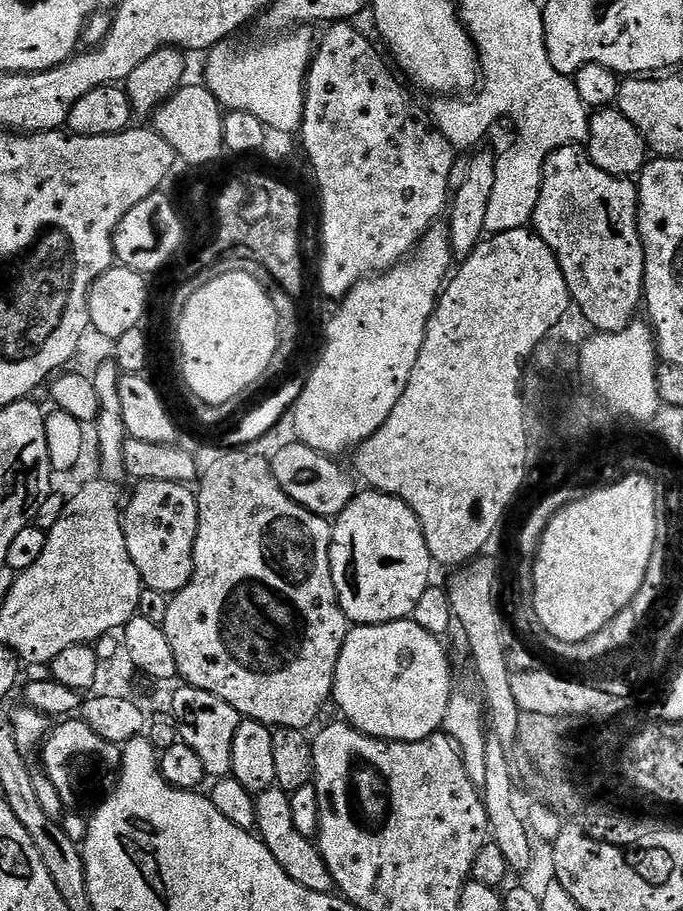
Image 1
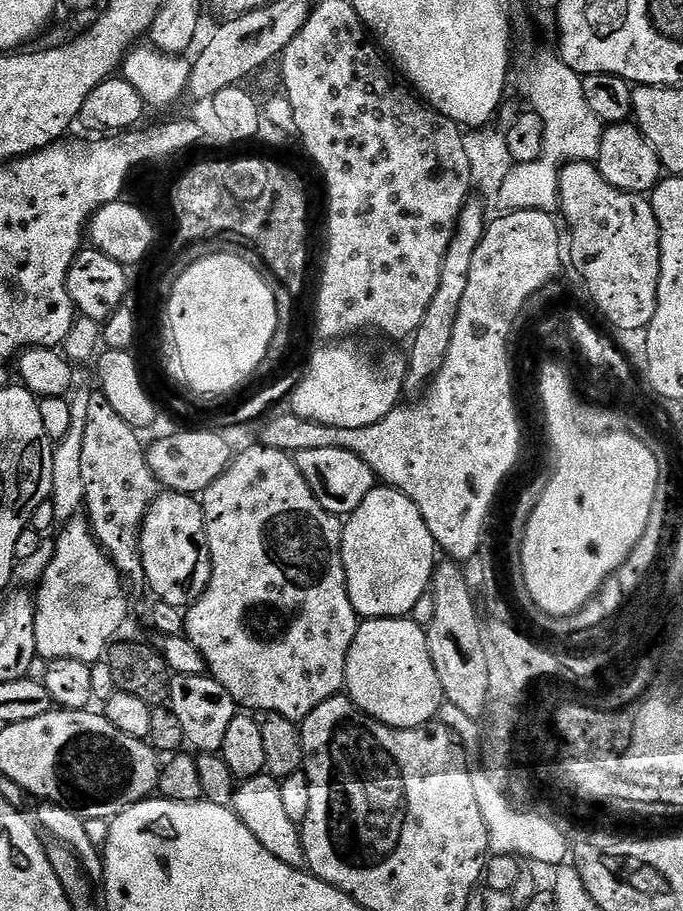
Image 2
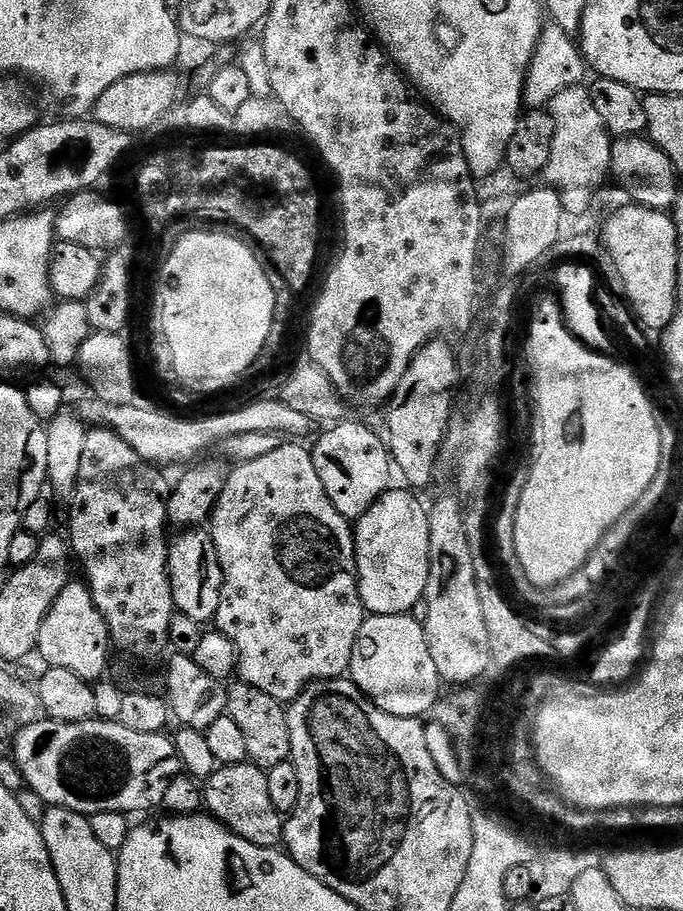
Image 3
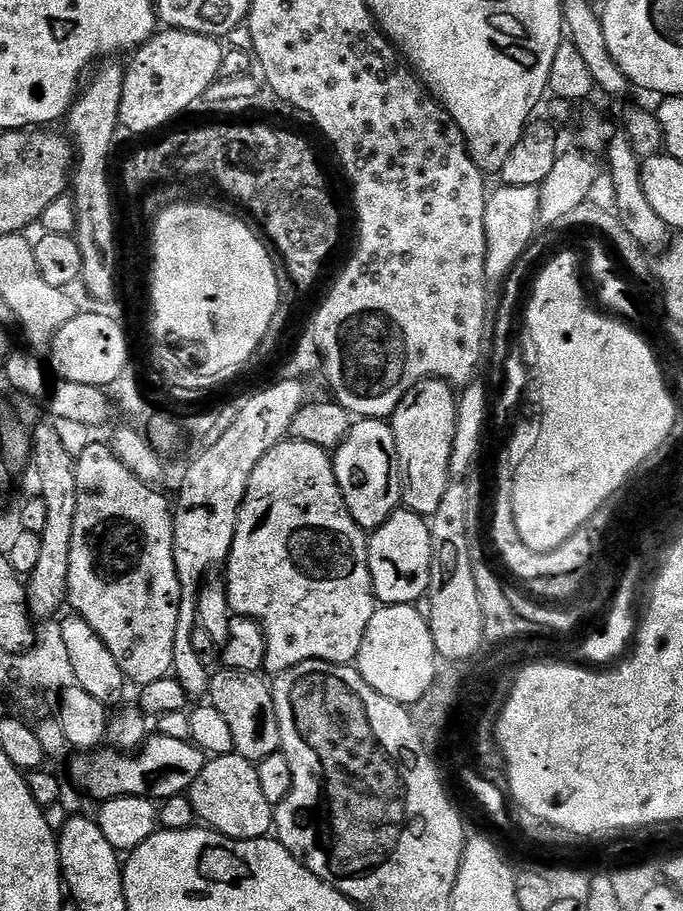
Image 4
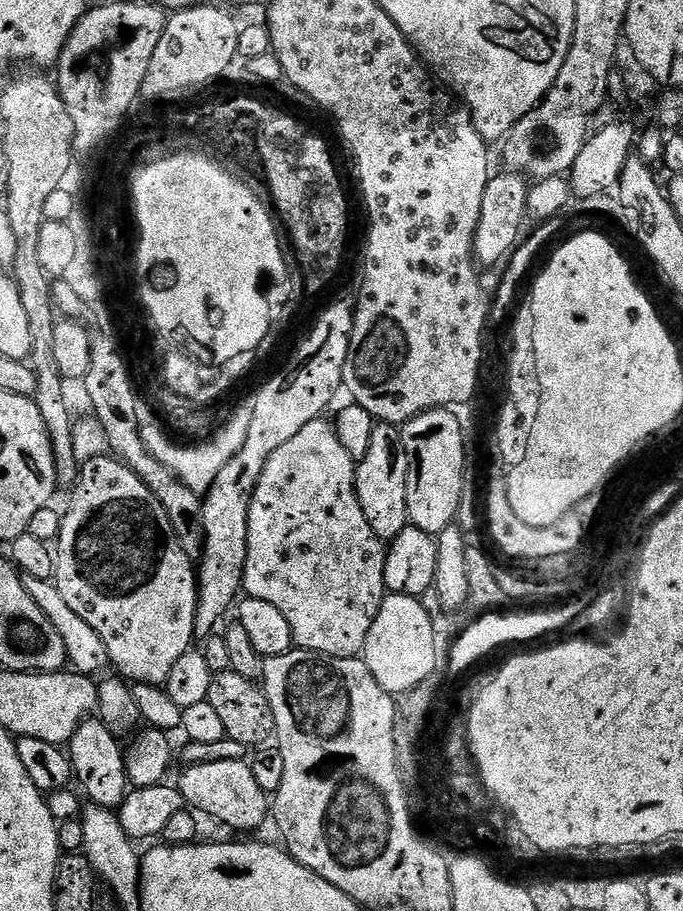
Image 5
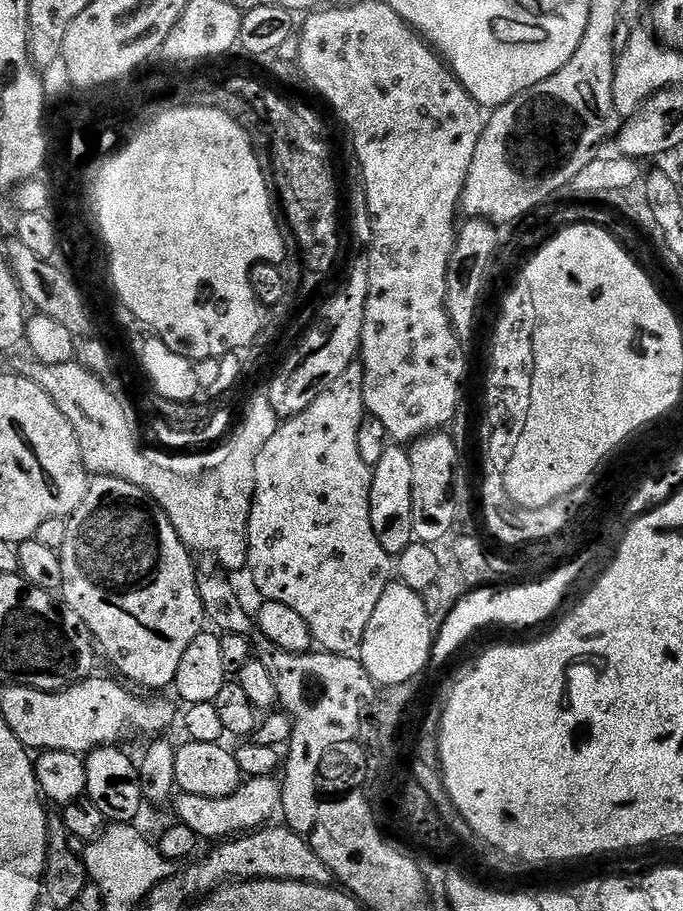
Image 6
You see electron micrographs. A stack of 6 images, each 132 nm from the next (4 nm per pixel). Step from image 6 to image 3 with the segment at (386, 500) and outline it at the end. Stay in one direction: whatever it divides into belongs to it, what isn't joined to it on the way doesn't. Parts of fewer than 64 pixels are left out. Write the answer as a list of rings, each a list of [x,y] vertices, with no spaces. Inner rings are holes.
[[[347,420],[333,423],[329,432],[322,433],[320,437],[317,435],[316,445],[311,445],[310,451],[314,470],[318,470],[318,478],[322,478],[322,486],[326,486],[330,502],[334,502],[334,510],[349,522],[355,522],[370,510],[370,506],[374,506],[382,493],[389,491],[394,465],[381,433],[379,436],[374,429],[356,420]]]

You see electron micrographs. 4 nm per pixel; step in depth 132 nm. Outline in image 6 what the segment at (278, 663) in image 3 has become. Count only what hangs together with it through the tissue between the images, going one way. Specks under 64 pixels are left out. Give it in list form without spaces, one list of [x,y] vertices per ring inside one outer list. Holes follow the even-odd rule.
[[[353,366],[342,374],[331,386],[302,414],[289,416],[279,425],[277,432],[264,446],[257,456],[255,466],[256,483],[252,490],[252,509],[249,512],[248,524],[248,560],[246,568],[253,572],[254,581],[257,582],[258,590],[264,595],[265,600],[282,602],[282,606],[290,606],[290,610],[298,610],[298,615],[310,626],[310,634],[313,641],[323,651],[332,652],[336,656],[346,656],[355,653],[359,649],[362,638],[366,634],[366,626],[370,626],[370,617],[386,594],[386,586],[394,580],[394,560],[386,550],[382,550],[382,542],[378,542],[378,534],[374,534],[374,522],[370,522],[370,490],[372,489],[372,468],[362,462],[361,451],[358,450],[359,428],[366,419],[364,407],[364,370],[363,367]]]

